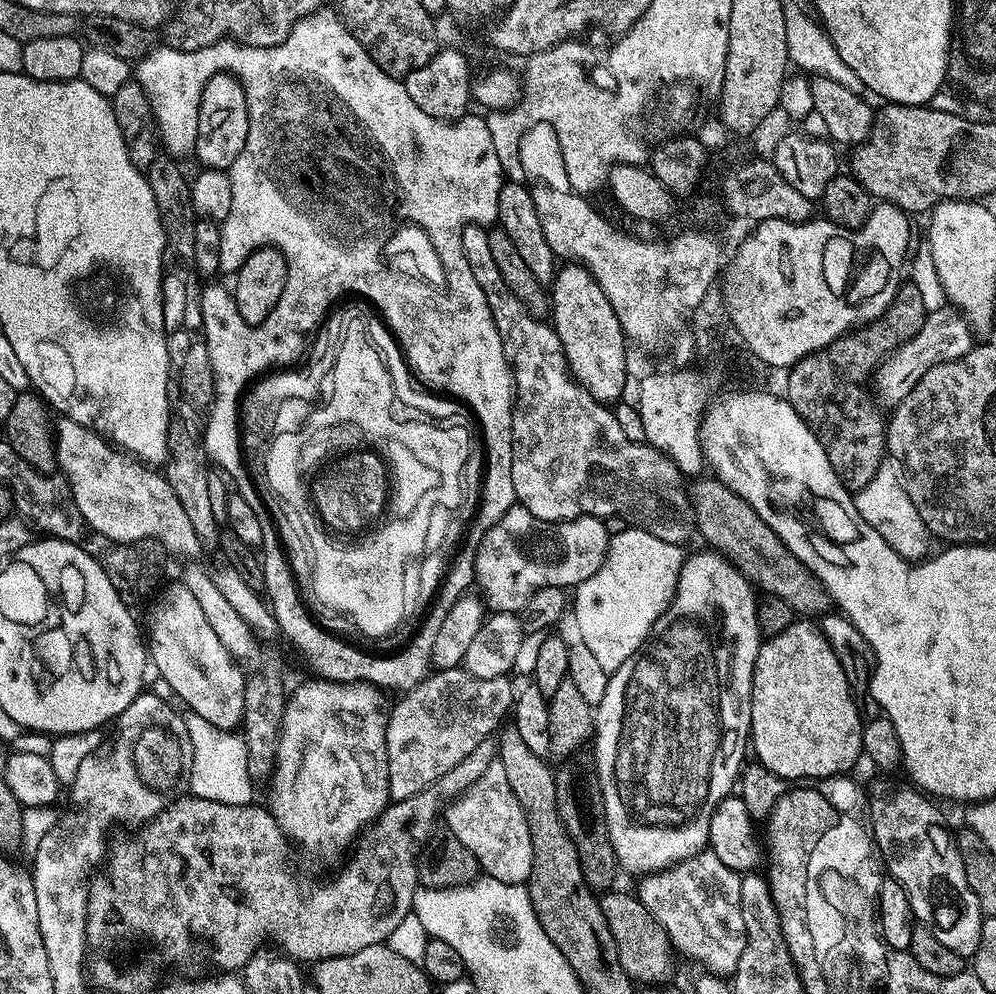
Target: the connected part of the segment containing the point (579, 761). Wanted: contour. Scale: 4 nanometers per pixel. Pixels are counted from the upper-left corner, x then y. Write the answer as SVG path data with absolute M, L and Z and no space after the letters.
M581 750L565 756L555 769L556 805L562 818L562 826L578 850L578 866L582 866L582 878L593 890L608 890L618 873L614 846L610 842L610 830L606 826L606 806L602 798L602 786L596 769L596 758L591 751Z

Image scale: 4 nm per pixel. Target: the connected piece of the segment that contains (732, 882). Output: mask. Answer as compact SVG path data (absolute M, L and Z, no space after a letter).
M710 850L695 852L673 864L671 868L663 868L661 872L649 872L639 877L640 885L634 888L634 895L650 910L650 914L662 930L666 930L673 949L678 948L688 956L701 960L707 971L715 972L717 976L731 977L738 962L742 958L743 947L747 944L745 923L742 922L741 873L734 871L718 854Z

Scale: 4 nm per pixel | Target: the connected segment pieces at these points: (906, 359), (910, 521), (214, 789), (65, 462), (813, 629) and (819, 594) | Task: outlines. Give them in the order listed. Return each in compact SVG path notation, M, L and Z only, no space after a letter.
M951 306L939 308L937 312L929 312L922 330L910 342L901 348L896 348L881 363L874 373L874 396L885 409L891 410L918 386L918 378L926 374L934 366L947 360L962 358L962 354L969 352L974 346L974 329L964 318L961 309Z
M885 457L874 478L855 493L854 499L858 514L862 514L862 518L866 518L866 522L870 522L870 526L874 526L874 530L878 530L878 534L882 534L882 538L886 538L886 542L890 542L890 546L898 550L903 560L919 562L929 555L928 527L918 515L914 502L910 501L910 496L905 490L900 463L896 459Z
M189 713L187 733L191 744L191 774L188 776L189 793L226 805L249 804L253 801L254 782L249 774L248 746L243 735L222 730L204 720L198 714Z
M57 419L54 439L59 471L81 518L95 535L118 546L148 542L153 539L151 536L157 536L159 547L176 556L192 556L202 548L202 541L182 510L182 502L178 502L178 494L170 490L170 482L159 471L141 467L100 433L73 420Z
M796 618L792 624L790 624L787 628L782 630L781 633L774 633L769 635L767 639L761 643L760 649L758 650L758 658L754 662L754 678L752 679L752 705L750 706L750 722L752 723L752 730L750 733L750 748L754 753L756 751L755 759L765 765L765 767L769 768L770 771L775 772L777 776L781 778L781 780L785 780L787 782L804 782L806 778L810 778L812 782L817 782L823 779L824 776L842 776L848 773L851 773L853 770L852 767L855 766L856 763L859 762L860 756L862 760L862 753L864 752L864 726L865 721L863 719L860 720L860 708L858 705L857 697L852 695L852 684L846 678L846 674L842 670L842 662L838 662L838 654L834 654L834 650L830 646L830 642L826 642L826 638L820 632L819 627L811 619L808 618Z
M707 475L701 480L694 481L692 489L687 489L686 500L690 505L691 515L692 512L696 515L696 524L700 527L701 534L712 543L709 545L724 553L728 560L749 580L755 582L761 589L764 587L767 595L777 596L788 602L796 614L812 618L817 614L827 613L833 607L833 603L832 597L824 589L822 582L805 564L798 562L798 558L794 558L794 554L788 552L788 548L776 537L774 530L770 530L770 526L766 526L766 522L762 522L762 518L758 518L758 514L750 506L750 502L746 502L738 494L731 492L722 481L716 479L715 475Z

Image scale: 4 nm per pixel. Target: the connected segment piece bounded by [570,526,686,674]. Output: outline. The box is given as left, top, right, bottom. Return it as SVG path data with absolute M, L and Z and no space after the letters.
M630 526L622 534L614 534L608 541L606 558L590 578L575 585L571 611L576 611L579 643L585 644L602 665L613 673L644 645L654 622L670 606L676 593L680 571L686 559L679 544L658 538L645 528Z

